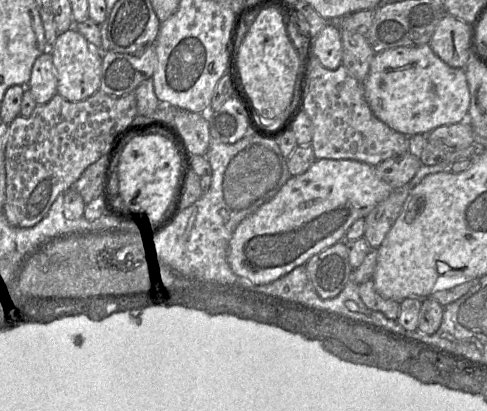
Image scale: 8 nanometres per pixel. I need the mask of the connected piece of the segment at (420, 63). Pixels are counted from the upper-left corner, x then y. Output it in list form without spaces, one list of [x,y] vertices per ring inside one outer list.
[[[429,44],[376,52],[362,87],[374,115],[406,136],[427,135],[439,126],[467,120],[470,93],[465,70],[447,65]]]

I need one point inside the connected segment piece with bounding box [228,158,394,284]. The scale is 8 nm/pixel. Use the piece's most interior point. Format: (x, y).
(313, 210)

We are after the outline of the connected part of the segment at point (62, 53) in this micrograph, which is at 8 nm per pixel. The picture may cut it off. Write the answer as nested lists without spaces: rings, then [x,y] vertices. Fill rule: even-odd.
[[[74,27],[58,35],[51,54],[57,78],[57,94],[70,102],[80,102],[100,90],[102,51],[95,50]]]

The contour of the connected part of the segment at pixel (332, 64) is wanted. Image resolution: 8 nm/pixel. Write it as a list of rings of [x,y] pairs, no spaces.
[[[329,23],[315,36],[314,55],[323,67],[334,70],[342,64],[341,29],[336,23]]]

